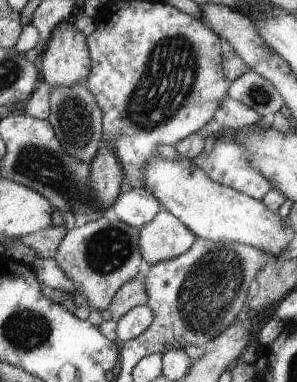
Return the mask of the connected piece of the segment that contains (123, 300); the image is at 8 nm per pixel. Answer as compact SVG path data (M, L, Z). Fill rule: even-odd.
M134 278L124 285L117 295L113 297L113 303L109 305L112 312L112 320L117 322L126 313L142 304L147 304L149 300L148 286L144 279Z

